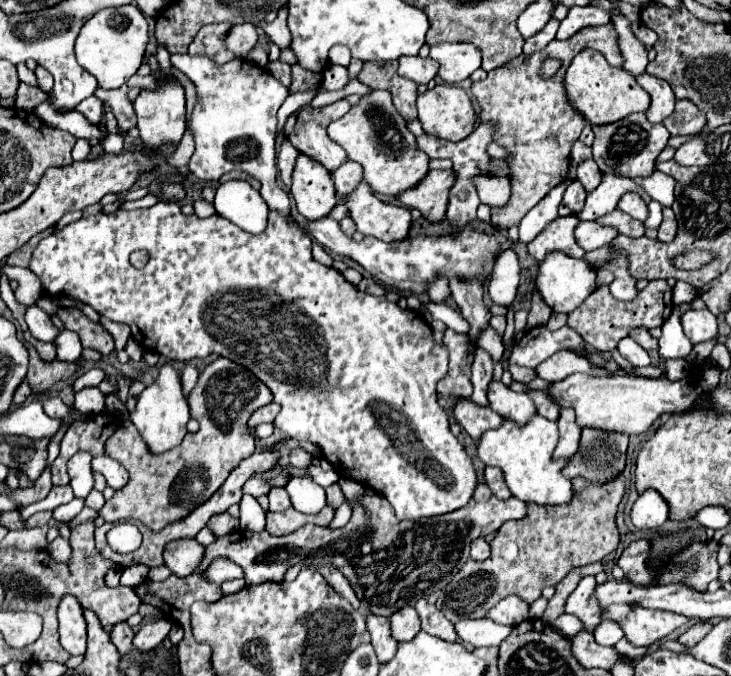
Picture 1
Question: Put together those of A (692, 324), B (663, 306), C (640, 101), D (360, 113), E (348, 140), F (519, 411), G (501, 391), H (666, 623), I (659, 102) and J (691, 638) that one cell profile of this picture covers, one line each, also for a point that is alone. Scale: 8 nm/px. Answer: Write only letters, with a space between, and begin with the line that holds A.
A
B
C
D E
F G
H
I
J

